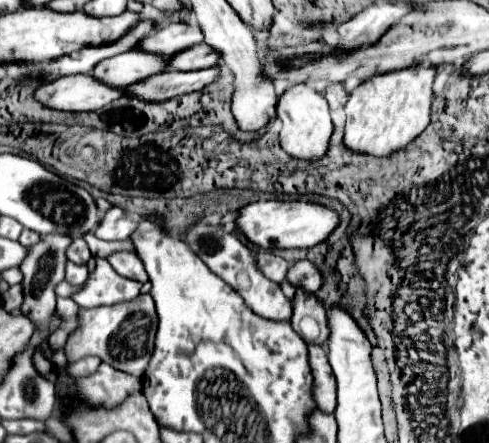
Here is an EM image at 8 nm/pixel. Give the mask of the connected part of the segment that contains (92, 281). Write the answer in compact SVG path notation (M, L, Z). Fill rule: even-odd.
M97 257L97 269L87 279L87 287L75 295L75 303L85 309L117 305L139 295L141 283L121 277L107 259Z

